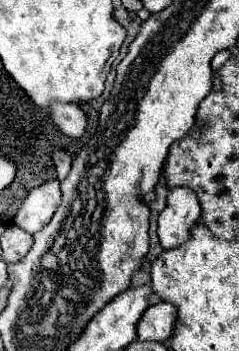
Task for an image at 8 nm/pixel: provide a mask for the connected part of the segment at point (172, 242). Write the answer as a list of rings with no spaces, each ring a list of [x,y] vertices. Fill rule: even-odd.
[[[175,189],[167,195],[167,209],[159,215],[159,241],[163,249],[175,249],[191,239],[191,229],[201,215],[199,201],[191,191]]]

